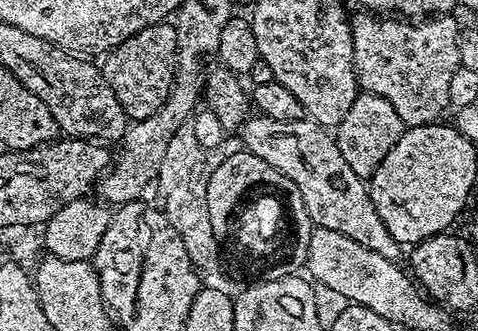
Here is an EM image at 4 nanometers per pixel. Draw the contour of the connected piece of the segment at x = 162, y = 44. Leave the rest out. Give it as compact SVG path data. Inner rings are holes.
M172 24L152 25L109 50L103 72L129 119L156 118L177 79L177 31Z

